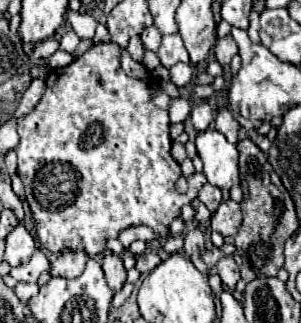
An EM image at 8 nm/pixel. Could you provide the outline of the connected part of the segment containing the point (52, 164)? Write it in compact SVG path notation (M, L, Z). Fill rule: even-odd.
M112 42L94 44L82 56L78 56L72 64L68 64L64 68L54 68L48 74L46 90L44 90L38 106L30 114L26 114L26 116L22 116L18 120L20 142L16 146L16 152L18 152L16 170L18 170L18 176L24 182L26 200L28 200L28 206L32 210L32 216L34 216L34 222L36 222L36 234L38 234L38 240L44 246L44 250L48 250L52 254L58 254L64 248L68 248L68 250L84 250L90 256L98 256L98 254L102 254L106 250L106 242L110 238L118 238L118 234L122 230L126 230L130 226L138 226L138 224L150 226L160 236L166 236L168 234L168 224L174 218L180 216L180 208L184 204L190 204L198 196L200 188L206 184L206 176L188 176L188 192L180 194L176 190L176 182L182 176L182 170L180 170L180 164L170 156L170 144L172 144L172 140L170 140L170 118L168 118L166 110L160 110L154 104L154 84L156 84L154 78L148 78L148 80L132 78L122 70L122 66L120 66L120 50Z

